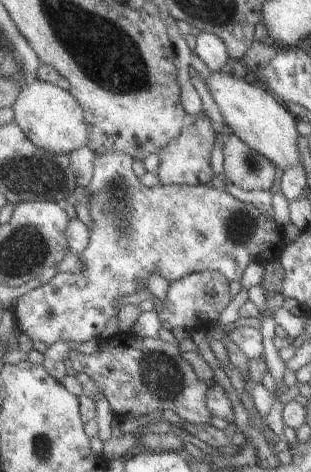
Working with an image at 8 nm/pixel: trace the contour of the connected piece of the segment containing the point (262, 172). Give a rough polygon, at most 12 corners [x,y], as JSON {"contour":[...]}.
{"contour":[[227,133],[223,180],[244,190],[270,190],[276,167]]}

